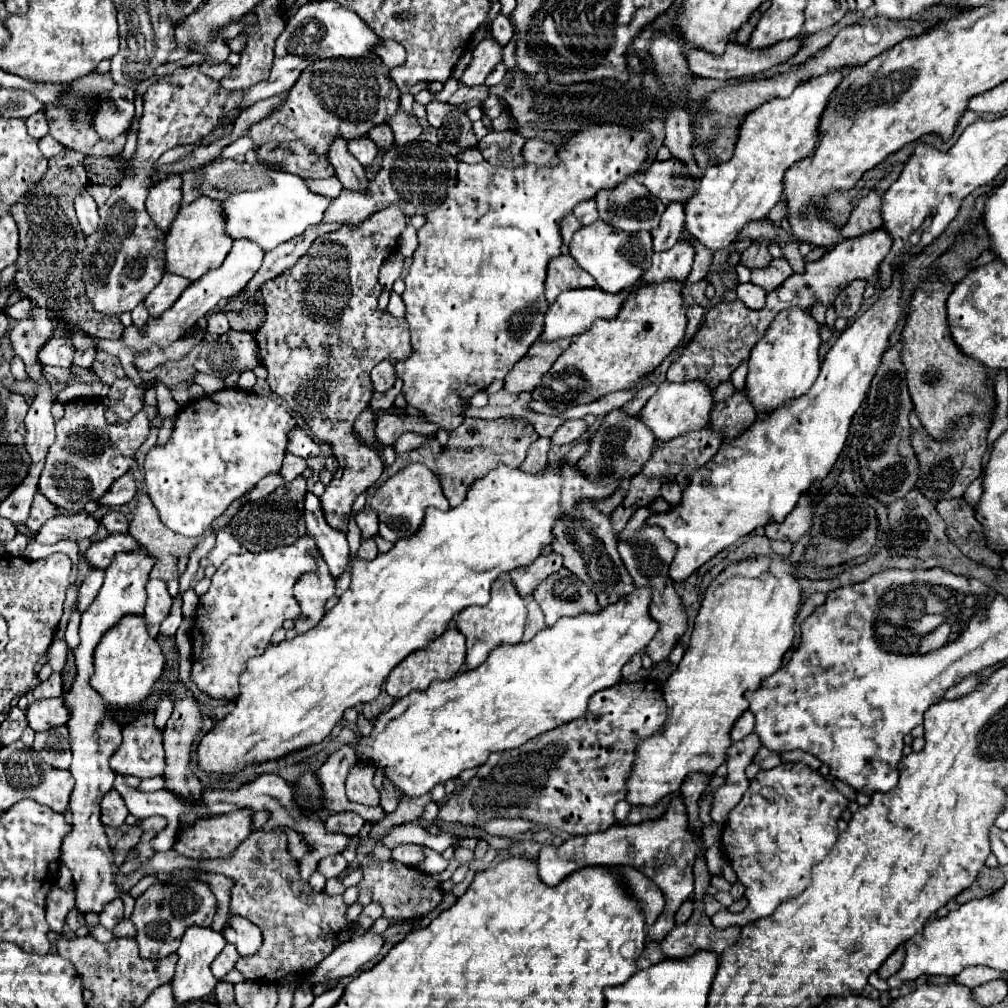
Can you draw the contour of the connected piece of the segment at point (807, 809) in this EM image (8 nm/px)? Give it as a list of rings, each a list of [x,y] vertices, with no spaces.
[[[802,762],[760,770],[722,828],[722,850],[730,858],[738,882],[746,888],[748,906],[734,916],[714,916],[716,928],[744,926],[770,916],[778,904],[798,896],[810,882],[814,862],[820,862],[834,846],[836,822],[846,806],[848,800],[834,784]]]

